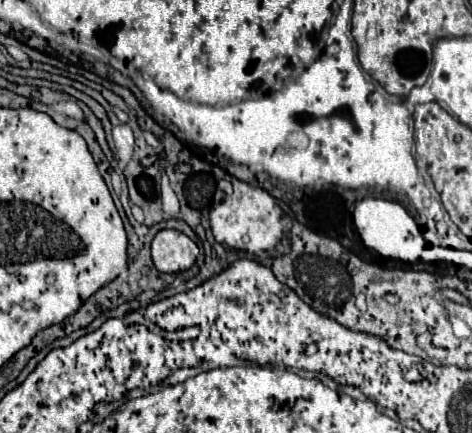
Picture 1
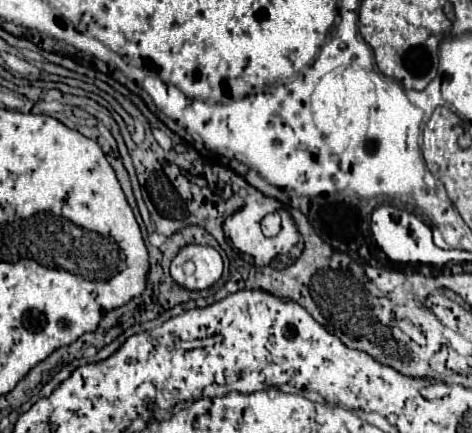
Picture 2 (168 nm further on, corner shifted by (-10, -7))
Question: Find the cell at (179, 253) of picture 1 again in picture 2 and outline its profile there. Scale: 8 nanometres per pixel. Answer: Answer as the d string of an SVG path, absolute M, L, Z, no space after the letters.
M188 244L174 256L170 274L186 290L204 290L220 278L222 258L210 246Z

